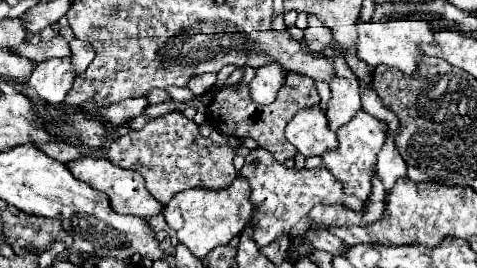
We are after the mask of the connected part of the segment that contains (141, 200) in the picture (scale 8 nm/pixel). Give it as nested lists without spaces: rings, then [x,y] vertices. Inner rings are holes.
[[[78,158],[78,160],[72,160],[72,162],[66,162],[66,166],[74,174],[74,178],[90,184],[96,190],[102,190],[110,198],[110,206],[118,214],[132,214],[132,216],[152,218],[152,216],[160,214],[162,208],[164,208],[162,204],[158,204],[158,200],[154,200],[154,196],[150,196],[150,192],[146,192],[146,186],[142,184],[142,176],[138,176],[138,172],[116,168],[106,158],[100,158],[100,160],[98,158]]]

